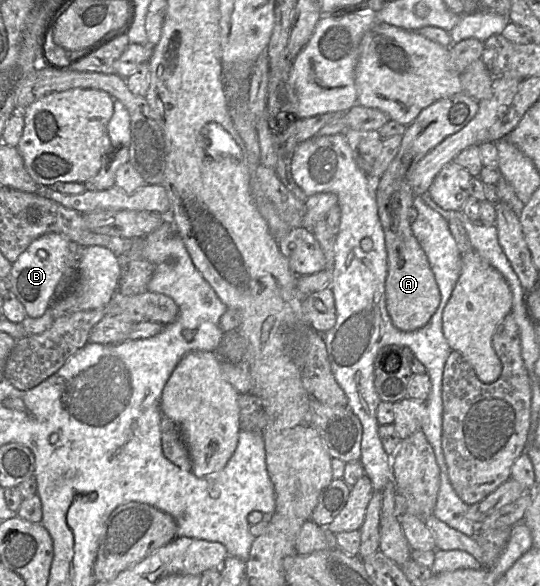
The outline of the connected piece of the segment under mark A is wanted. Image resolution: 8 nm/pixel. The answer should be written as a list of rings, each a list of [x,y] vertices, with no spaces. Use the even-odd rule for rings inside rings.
[[[464,93],[439,99],[424,108],[406,127],[397,154],[374,185],[378,216],[387,250],[386,308],[393,325],[401,331],[411,332],[425,326],[440,303],[440,291],[434,273],[408,220],[414,198],[410,176],[417,163],[431,149],[447,136],[464,128],[475,117],[478,109],[478,102]]]

